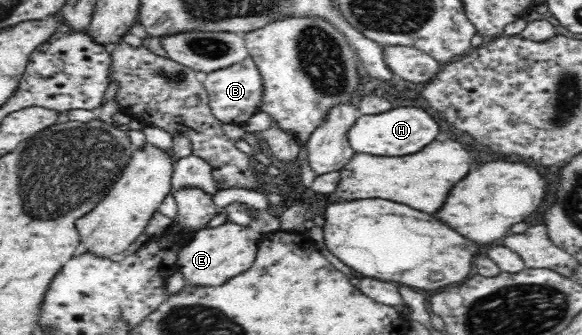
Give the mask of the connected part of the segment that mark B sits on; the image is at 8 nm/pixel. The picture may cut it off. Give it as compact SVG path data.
M250 56L240 63L202 73L201 80L208 92L210 109L220 122L235 123L239 126L258 111L264 84L258 68Z

